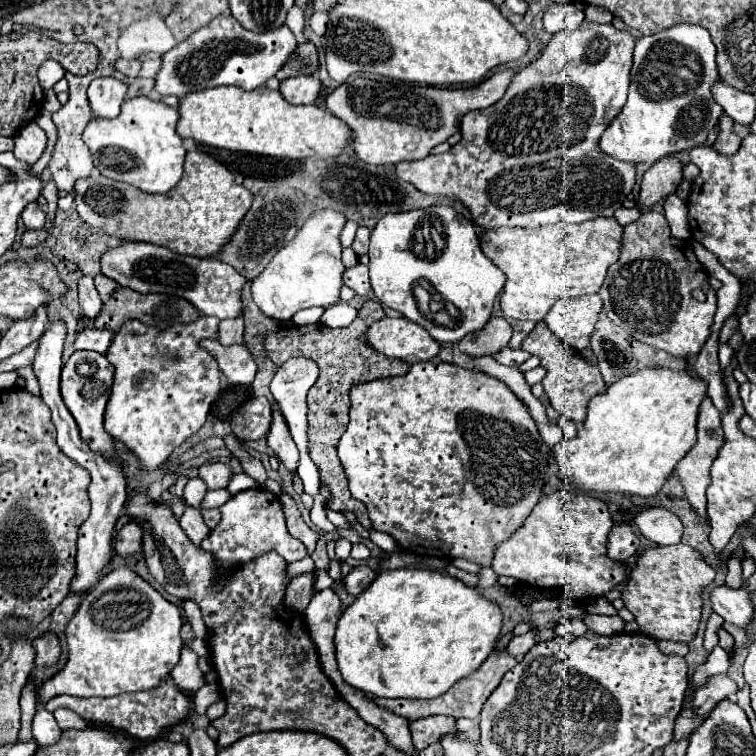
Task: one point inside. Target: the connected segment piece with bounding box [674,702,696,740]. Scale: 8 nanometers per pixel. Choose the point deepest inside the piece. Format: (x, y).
(685, 723)

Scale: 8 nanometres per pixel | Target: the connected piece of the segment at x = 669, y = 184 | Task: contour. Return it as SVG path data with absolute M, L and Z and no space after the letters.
M666 156L654 162L640 184L640 202L638 208L644 210L658 200L664 200L668 194L676 192L676 186L682 182L682 162L676 156Z

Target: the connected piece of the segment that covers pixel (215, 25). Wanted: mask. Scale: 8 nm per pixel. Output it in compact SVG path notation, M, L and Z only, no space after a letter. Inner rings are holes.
M218 16L210 24L192 32L178 46L162 56L162 66L156 74L154 94L174 94L184 98L190 92L216 88L222 84L238 86L242 90L254 90L272 78L280 66L288 60L288 54L296 48L296 38L286 24L276 30L256 34L246 30L232 16Z

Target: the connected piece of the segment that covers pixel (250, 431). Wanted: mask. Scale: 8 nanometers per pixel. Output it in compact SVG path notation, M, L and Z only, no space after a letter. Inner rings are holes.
M264 396L250 398L234 416L232 430L242 440L258 440L268 434L272 424L272 408Z

